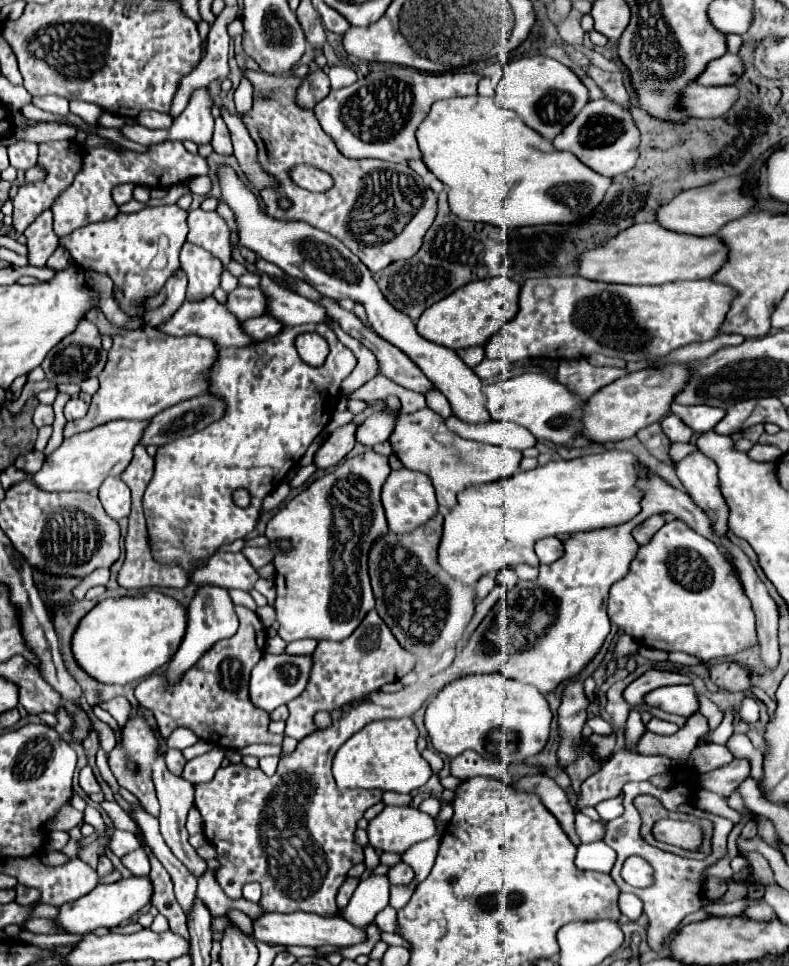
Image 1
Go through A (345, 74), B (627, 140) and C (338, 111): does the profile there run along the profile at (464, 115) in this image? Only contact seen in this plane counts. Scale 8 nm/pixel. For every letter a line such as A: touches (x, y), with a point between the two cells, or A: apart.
A: apart
B: touches (580, 160)
C: touches (428, 113)

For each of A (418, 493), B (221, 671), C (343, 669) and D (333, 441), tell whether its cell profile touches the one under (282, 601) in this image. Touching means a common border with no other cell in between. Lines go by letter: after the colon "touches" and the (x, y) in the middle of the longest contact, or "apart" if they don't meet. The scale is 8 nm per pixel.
A: touches (382, 502)
B: touches (259, 618)
C: touches (352, 632)
D: touches (337, 465)

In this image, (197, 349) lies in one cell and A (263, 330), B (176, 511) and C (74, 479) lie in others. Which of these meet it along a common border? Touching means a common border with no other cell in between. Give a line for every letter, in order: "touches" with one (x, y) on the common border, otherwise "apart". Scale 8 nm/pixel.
A: apart
B: touches (208, 370)
C: touches (105, 423)

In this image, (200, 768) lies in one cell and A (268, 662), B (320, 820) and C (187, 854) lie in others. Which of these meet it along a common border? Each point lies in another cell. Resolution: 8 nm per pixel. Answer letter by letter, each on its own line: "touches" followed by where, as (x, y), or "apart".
A: apart
B: touches (210, 780)
C: touches (187, 780)

